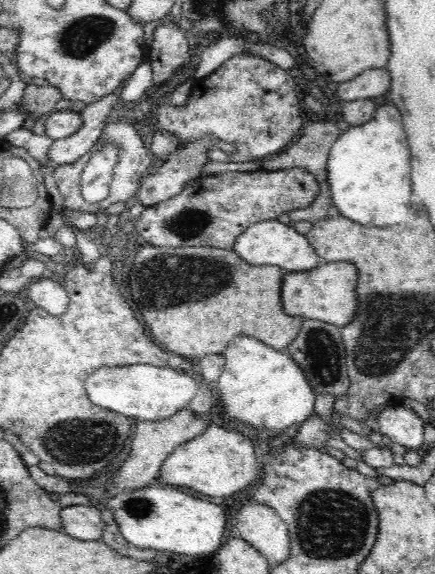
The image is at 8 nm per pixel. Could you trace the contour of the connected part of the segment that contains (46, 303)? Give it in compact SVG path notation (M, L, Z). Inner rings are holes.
M40 278L32 282L24 295L53 316L62 316L69 305L67 290L52 278Z

